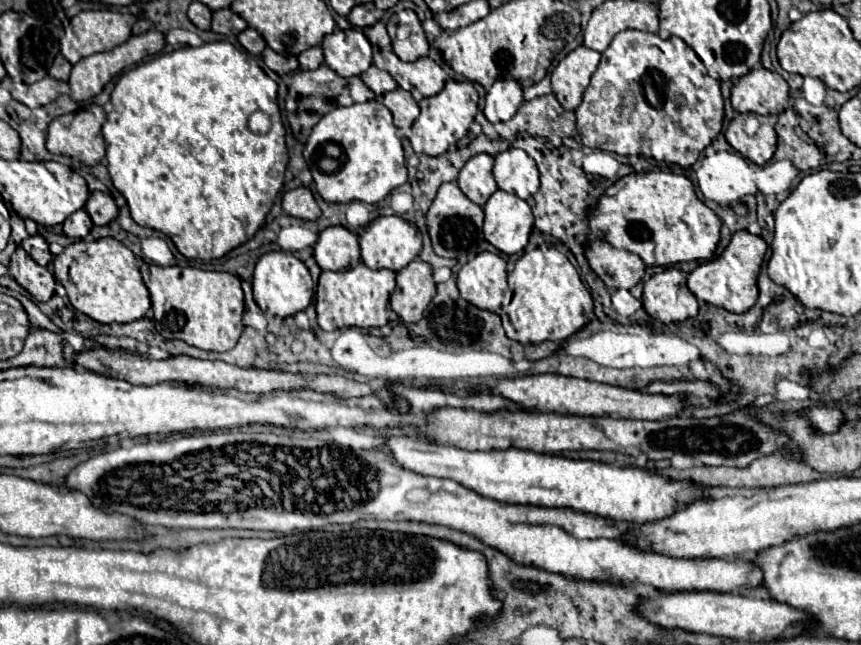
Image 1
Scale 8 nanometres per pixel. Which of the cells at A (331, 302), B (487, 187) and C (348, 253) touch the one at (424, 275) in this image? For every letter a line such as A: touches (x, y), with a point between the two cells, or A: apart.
A: touches (393, 290)
B: apart
C: apart

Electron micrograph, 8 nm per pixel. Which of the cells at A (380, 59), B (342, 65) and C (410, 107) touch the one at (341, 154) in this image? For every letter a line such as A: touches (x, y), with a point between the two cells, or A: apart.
A: apart
B: apart
C: touches (391, 114)

